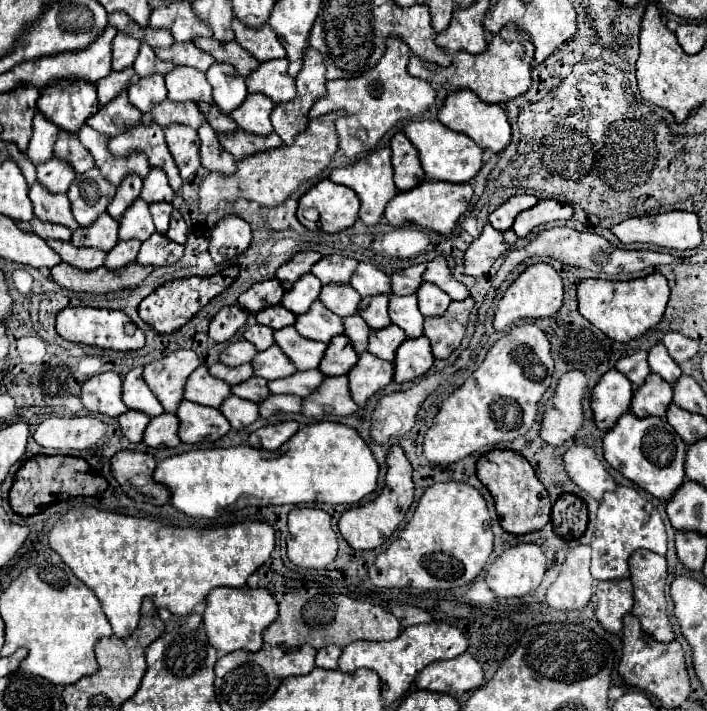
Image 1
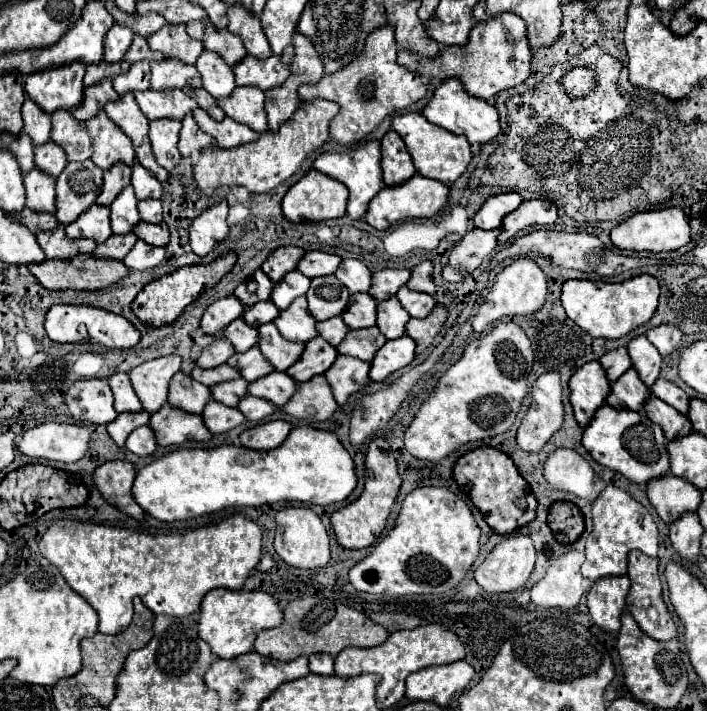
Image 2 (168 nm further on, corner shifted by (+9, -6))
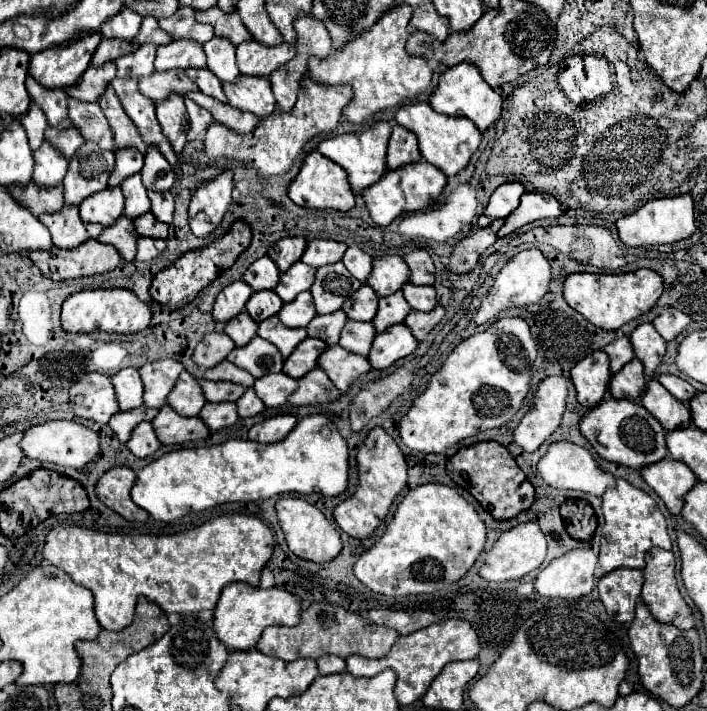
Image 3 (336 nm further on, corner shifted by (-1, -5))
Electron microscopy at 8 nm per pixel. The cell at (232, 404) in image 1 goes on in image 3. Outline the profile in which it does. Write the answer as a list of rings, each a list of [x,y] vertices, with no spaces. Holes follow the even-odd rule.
[[[205,403],[199,417],[207,423],[211,431],[219,431],[223,427],[231,427],[239,421],[235,403]]]

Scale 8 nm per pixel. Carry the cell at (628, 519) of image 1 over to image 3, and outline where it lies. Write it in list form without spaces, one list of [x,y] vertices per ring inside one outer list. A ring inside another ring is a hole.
[[[617,479],[617,487],[607,489],[603,495],[603,517],[605,525],[601,531],[601,549],[599,549],[599,567],[609,573],[619,567],[629,569],[643,569],[645,567],[645,553],[651,547],[671,549],[671,539],[667,533],[667,521],[659,511],[657,503],[643,493],[641,489],[633,487],[625,479]]]

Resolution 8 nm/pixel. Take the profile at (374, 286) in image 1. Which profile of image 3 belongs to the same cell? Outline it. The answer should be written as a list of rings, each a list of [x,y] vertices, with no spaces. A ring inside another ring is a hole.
[[[349,247],[343,255],[343,265],[355,279],[359,279],[361,283],[367,283],[367,277],[371,275],[373,259],[367,253],[363,253],[359,247]]]

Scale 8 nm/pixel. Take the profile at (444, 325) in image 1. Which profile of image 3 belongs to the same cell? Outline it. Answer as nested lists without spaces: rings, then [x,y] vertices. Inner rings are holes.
[[[437,305],[437,307],[435,307],[433,311],[429,311],[429,313],[411,311],[411,313],[407,315],[405,325],[413,331],[413,335],[415,335],[417,341],[423,341],[423,339],[435,329],[435,325],[437,325],[443,317],[445,317],[445,309],[443,309],[441,305]]]

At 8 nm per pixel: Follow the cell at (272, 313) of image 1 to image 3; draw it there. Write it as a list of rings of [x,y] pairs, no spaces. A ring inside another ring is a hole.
[[[261,291],[261,293],[253,293],[253,295],[251,295],[251,299],[247,301],[245,311],[247,311],[257,323],[261,323],[263,319],[269,319],[269,317],[277,315],[281,307],[283,307],[283,301],[277,297],[275,291]]]

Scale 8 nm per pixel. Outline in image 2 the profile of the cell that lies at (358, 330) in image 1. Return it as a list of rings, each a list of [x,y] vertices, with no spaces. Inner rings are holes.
[[[333,316],[329,320],[317,322],[317,332],[319,332],[319,336],[323,336],[333,346],[339,346],[341,338],[345,338],[345,334],[349,332],[349,326],[345,326],[341,316]]]

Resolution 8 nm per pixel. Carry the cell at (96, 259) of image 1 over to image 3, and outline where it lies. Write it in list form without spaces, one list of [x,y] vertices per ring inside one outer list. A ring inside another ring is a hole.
[[[65,207],[59,213],[43,213],[39,221],[49,229],[53,245],[59,249],[75,249],[89,239],[97,239],[103,225],[85,225],[77,207]]]

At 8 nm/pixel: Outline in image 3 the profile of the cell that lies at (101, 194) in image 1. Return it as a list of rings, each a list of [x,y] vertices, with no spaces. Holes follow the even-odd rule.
[[[83,143],[69,161],[69,171],[63,179],[65,205],[79,207],[87,197],[107,189],[109,175],[115,167],[115,153],[103,151],[95,143]]]

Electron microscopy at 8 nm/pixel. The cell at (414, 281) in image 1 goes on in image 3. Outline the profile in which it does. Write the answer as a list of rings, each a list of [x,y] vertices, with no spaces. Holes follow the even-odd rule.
[[[381,257],[373,261],[373,271],[367,285],[375,289],[377,295],[387,297],[399,291],[409,281],[409,267],[401,257]]]

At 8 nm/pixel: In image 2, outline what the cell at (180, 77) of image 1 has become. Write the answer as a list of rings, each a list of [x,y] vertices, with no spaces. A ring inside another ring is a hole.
[[[163,58],[151,62],[151,88],[153,90],[169,90],[201,86],[201,74],[197,74],[195,64],[185,64],[179,58]]]

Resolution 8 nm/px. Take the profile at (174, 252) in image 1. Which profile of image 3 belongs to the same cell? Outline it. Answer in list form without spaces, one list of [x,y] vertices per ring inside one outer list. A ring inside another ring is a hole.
[[[141,237],[137,241],[137,261],[151,261],[157,255],[165,251],[165,241],[163,239],[151,239],[151,237]]]

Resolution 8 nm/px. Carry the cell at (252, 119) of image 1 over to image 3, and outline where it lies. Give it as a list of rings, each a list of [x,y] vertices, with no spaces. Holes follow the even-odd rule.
[[[239,77],[235,83],[223,83],[223,91],[229,105],[241,111],[249,111],[259,119],[275,113],[277,103],[267,77]]]

